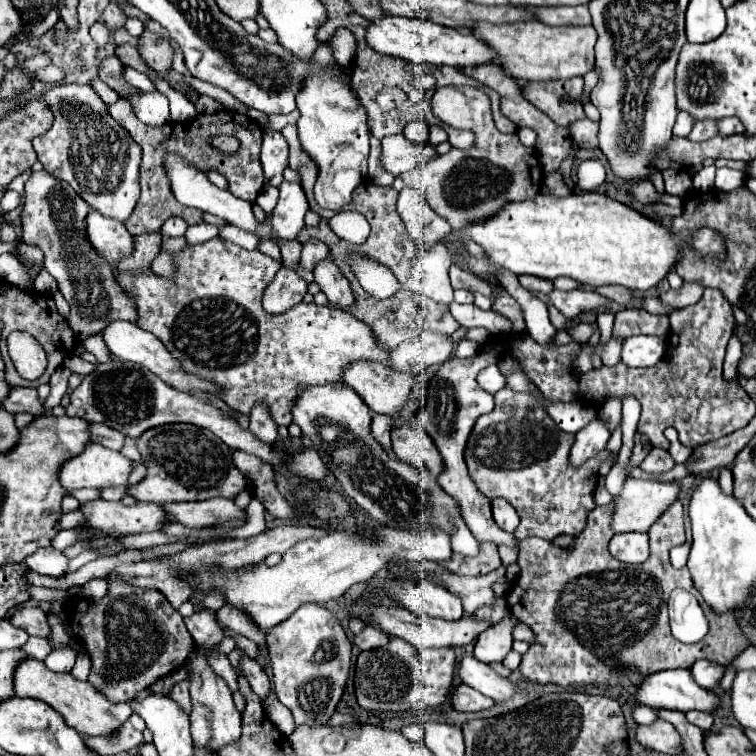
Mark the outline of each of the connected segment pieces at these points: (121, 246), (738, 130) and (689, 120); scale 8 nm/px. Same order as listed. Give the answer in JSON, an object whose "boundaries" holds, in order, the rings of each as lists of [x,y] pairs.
{"boundaries":[[[[90,210],[86,216],[86,238],[94,252],[98,252],[112,268],[134,252],[134,236],[126,226],[118,220],[104,218],[96,210]]],[[[730,116],[730,118],[722,118],[720,120],[720,136],[730,136],[730,134],[742,134],[744,132],[744,124],[736,118],[736,116]]],[[[682,110],[682,112],[678,114],[676,124],[674,124],[674,136],[688,136],[688,134],[692,132],[694,124],[696,124],[696,120],[694,120],[688,112]]]]}

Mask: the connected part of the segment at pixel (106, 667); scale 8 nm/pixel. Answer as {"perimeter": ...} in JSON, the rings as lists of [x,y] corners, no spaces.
{"perimeter":[[[118,576],[108,580],[108,594],[104,598],[96,602],[86,600],[84,596],[68,598],[64,612],[72,632],[82,640],[90,654],[92,670],[88,682],[114,704],[132,700],[136,692],[182,668],[196,648],[184,618],[170,608],[170,602],[162,592],[132,586]]]}

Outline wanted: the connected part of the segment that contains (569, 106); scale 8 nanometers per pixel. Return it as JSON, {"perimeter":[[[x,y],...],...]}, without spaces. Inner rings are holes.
{"perimeter":[[[582,78],[570,80],[550,80],[550,82],[528,82],[522,88],[526,100],[530,100],[538,110],[550,116],[558,126],[568,126],[574,120],[584,118],[582,108]]]}

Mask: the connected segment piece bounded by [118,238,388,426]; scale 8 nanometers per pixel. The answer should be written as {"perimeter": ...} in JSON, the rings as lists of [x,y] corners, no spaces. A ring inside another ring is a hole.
{"perimeter":[[[212,238],[204,244],[186,246],[176,258],[176,268],[178,276],[174,280],[166,280],[156,274],[144,274],[136,278],[130,274],[118,274],[120,284],[136,292],[136,324],[160,338],[166,350],[180,360],[184,372],[218,386],[220,398],[242,414],[250,414],[256,402],[264,402],[278,426],[290,426],[290,404],[302,386],[342,382],[342,370],[354,360],[374,360],[380,364],[386,364],[388,360],[388,352],[378,348],[370,328],[344,310],[318,306],[314,302],[300,302],[284,314],[268,314],[262,308],[262,294],[282,264],[258,250],[246,250],[222,238]]]}

